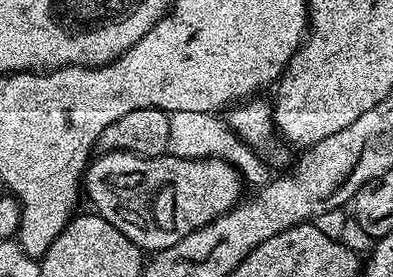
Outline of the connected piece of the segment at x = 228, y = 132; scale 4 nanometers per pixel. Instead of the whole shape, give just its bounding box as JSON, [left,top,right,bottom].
[168,111,270,187]

